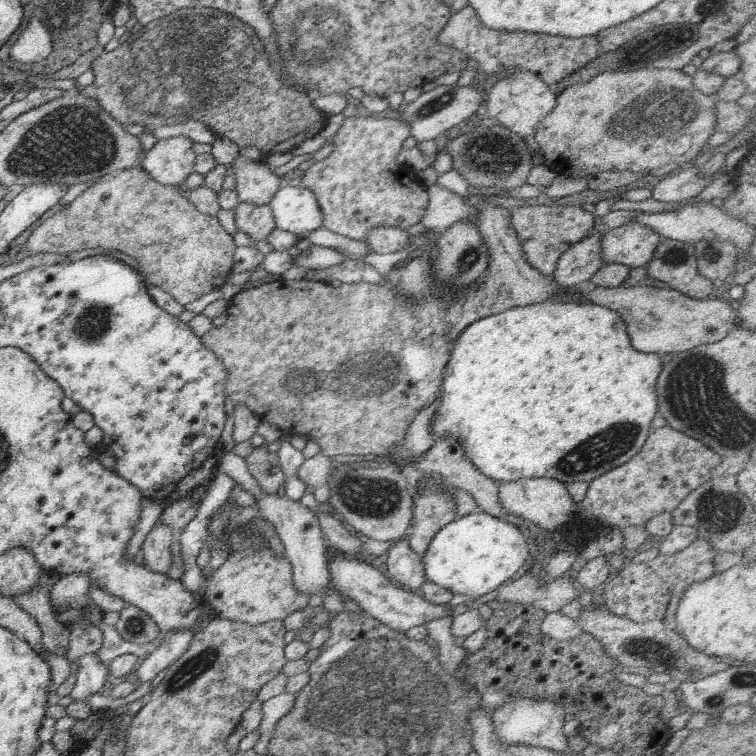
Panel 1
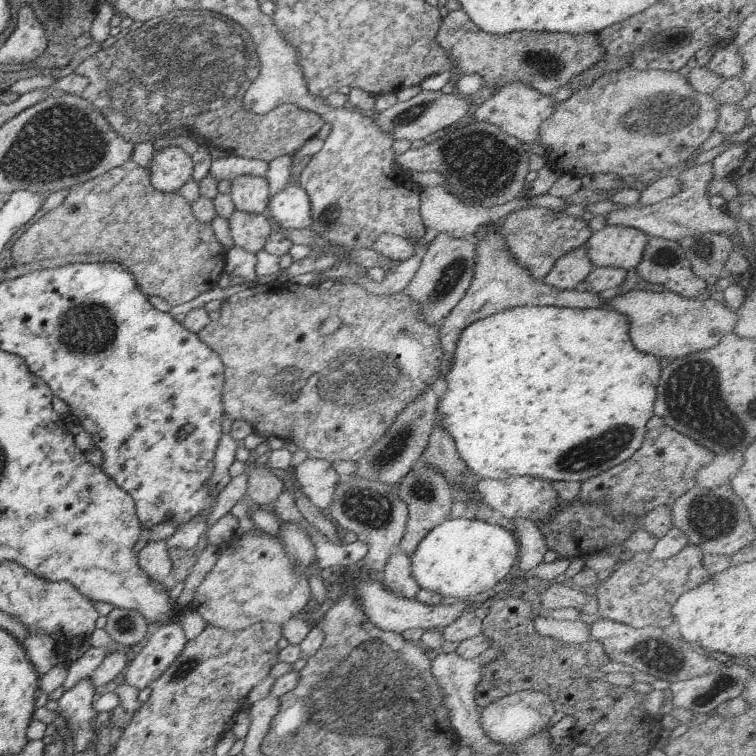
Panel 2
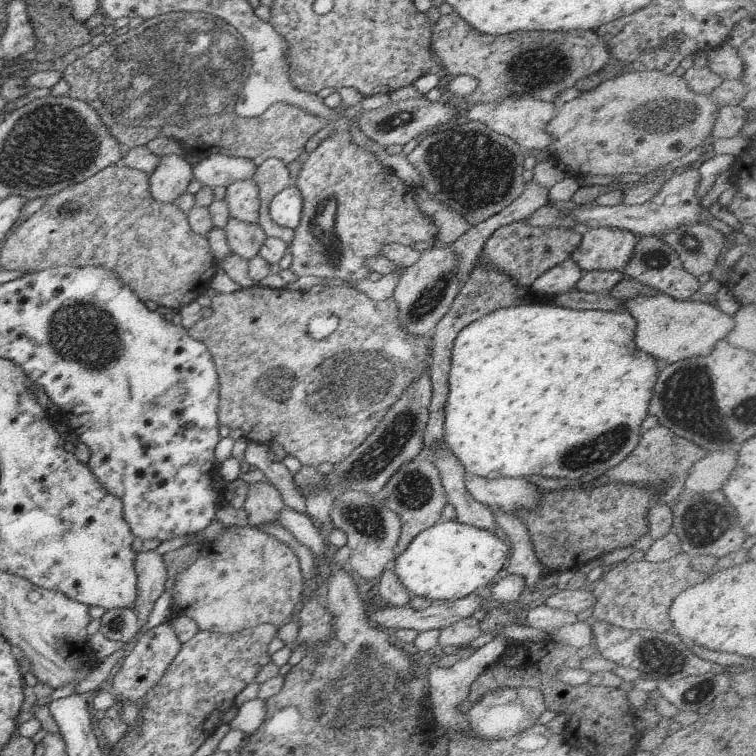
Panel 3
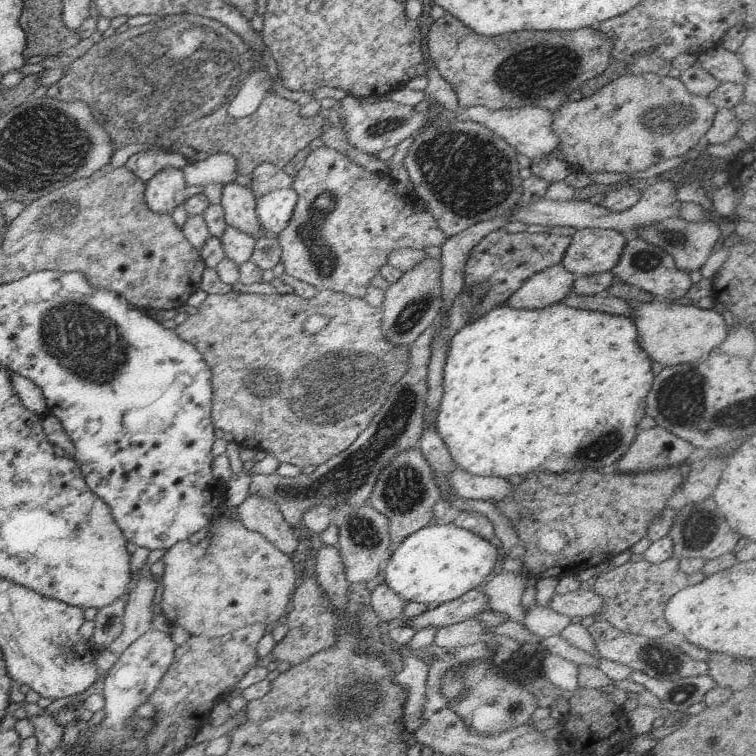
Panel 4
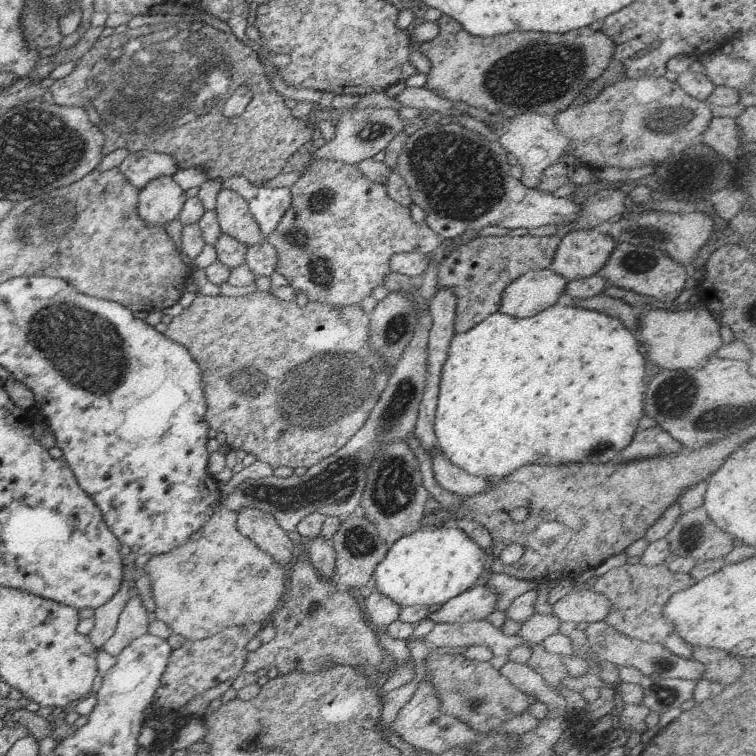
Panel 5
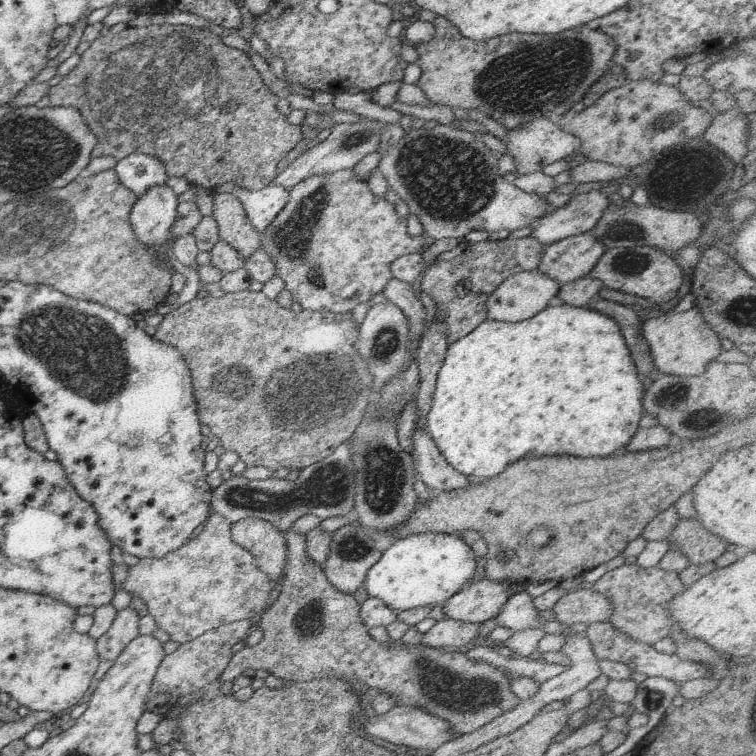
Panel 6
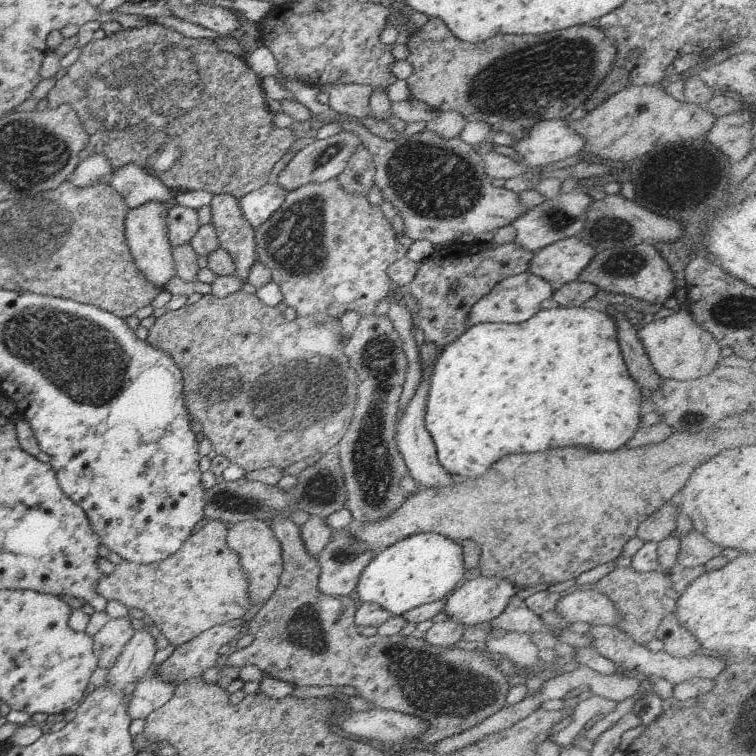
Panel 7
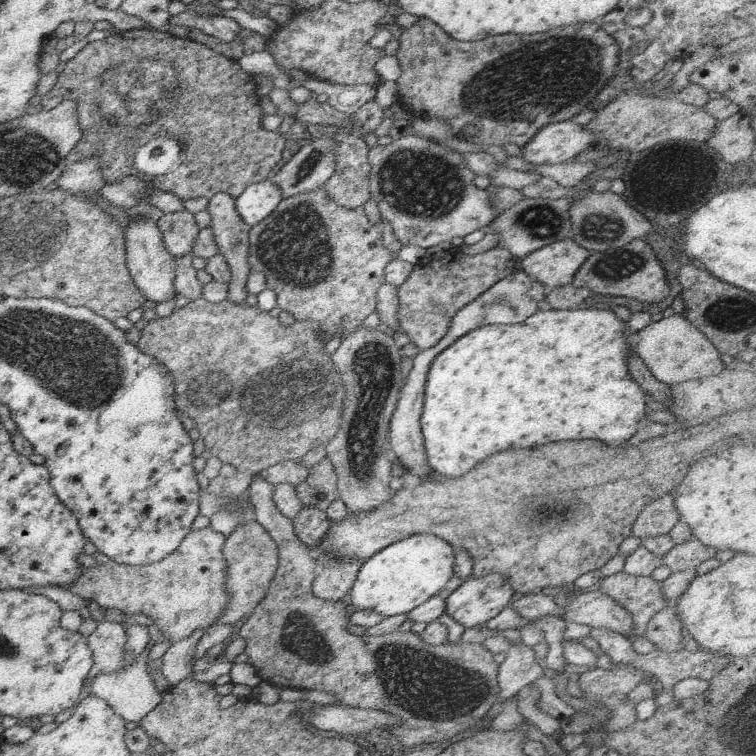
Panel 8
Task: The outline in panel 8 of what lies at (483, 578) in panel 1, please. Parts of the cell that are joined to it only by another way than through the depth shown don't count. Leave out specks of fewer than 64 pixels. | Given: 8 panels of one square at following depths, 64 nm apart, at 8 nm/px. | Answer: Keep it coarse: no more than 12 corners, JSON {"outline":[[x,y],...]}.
{"outline":[[431,534],[363,562],[354,611],[409,613],[455,575],[455,548]]}

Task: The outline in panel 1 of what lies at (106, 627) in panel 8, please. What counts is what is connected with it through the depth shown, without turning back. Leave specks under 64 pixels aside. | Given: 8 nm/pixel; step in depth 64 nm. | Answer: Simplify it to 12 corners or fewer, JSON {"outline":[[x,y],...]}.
{"outline":[[157,521],[141,550],[146,568],[166,574],[172,562],[170,526]]}

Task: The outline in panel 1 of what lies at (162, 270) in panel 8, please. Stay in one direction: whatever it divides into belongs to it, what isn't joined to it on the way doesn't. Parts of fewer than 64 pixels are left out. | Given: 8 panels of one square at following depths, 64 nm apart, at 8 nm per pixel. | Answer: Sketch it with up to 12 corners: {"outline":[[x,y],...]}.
{"outline":[[160,139],[141,166],[180,187],[194,172],[194,141]]}

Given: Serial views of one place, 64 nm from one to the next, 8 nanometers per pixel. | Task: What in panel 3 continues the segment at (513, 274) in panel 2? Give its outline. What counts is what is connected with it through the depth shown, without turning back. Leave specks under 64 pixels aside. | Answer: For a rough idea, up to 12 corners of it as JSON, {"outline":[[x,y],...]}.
{"outline":[[478,261],[432,334],[425,453],[445,444],[451,350],[471,322],[534,302],[623,310],[622,301],[576,290],[535,298],[504,271]]}

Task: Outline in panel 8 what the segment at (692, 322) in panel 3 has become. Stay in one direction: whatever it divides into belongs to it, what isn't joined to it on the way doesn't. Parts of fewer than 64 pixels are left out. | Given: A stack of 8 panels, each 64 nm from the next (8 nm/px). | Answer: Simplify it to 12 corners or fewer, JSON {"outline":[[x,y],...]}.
{"outline":[[683,313],[638,331],[640,358],[672,386],[726,365]]}

